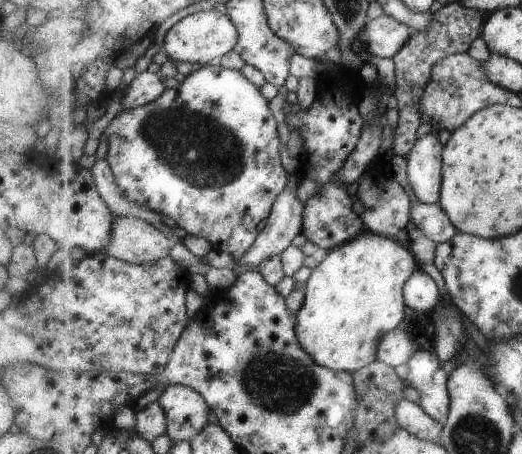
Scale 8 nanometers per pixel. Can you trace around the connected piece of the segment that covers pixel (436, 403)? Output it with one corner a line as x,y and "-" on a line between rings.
419,349
406,363
408,366
407,385
412,386
420,394
421,407
433,416
438,422
445,424
451,409
451,396
449,393
449,367
440,361
439,356
426,349

